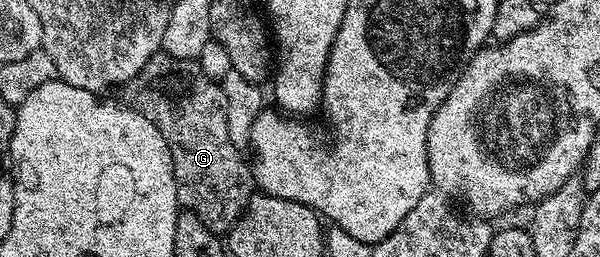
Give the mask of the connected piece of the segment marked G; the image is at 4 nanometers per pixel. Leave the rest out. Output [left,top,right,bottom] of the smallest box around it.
[120,51,256,234]

